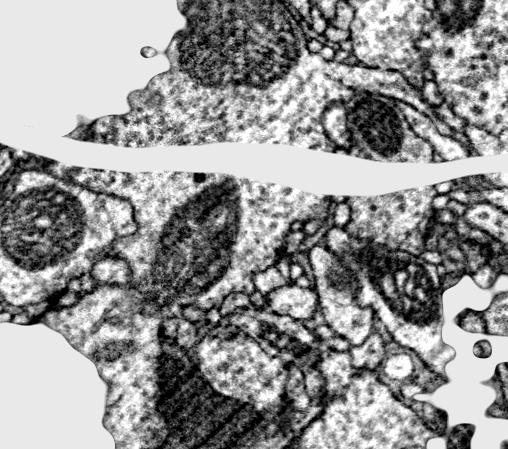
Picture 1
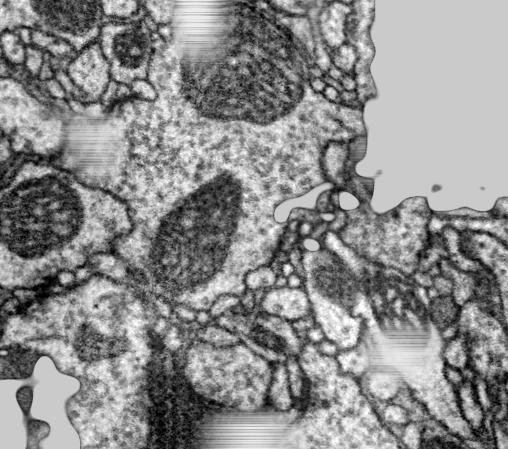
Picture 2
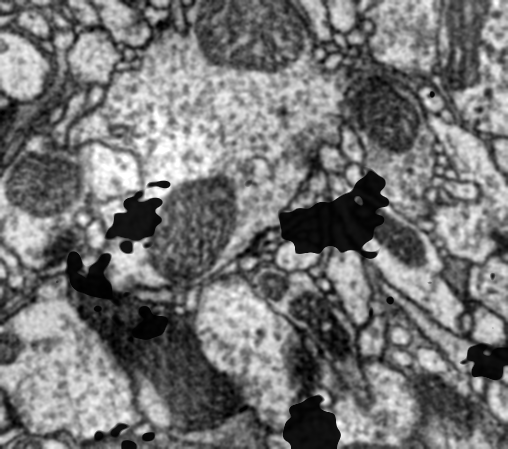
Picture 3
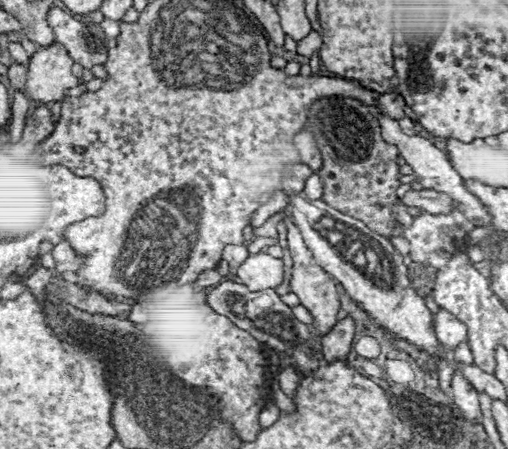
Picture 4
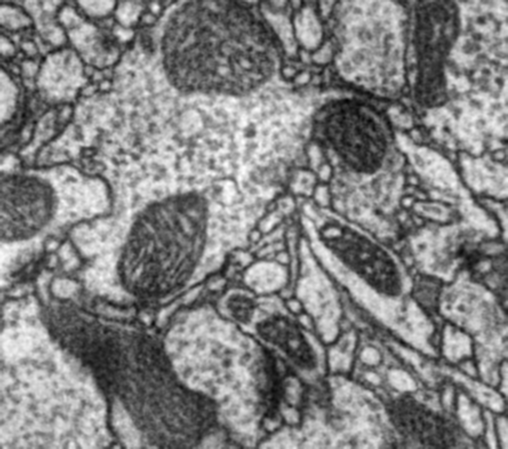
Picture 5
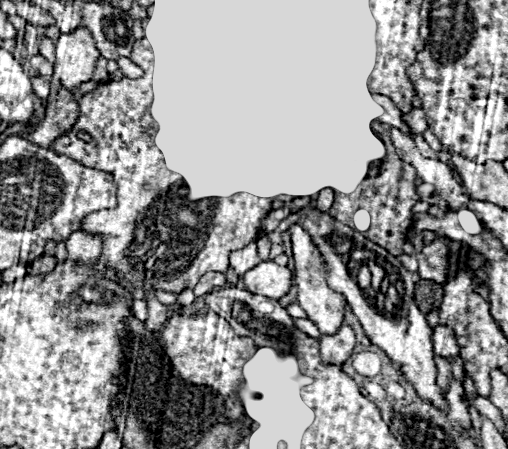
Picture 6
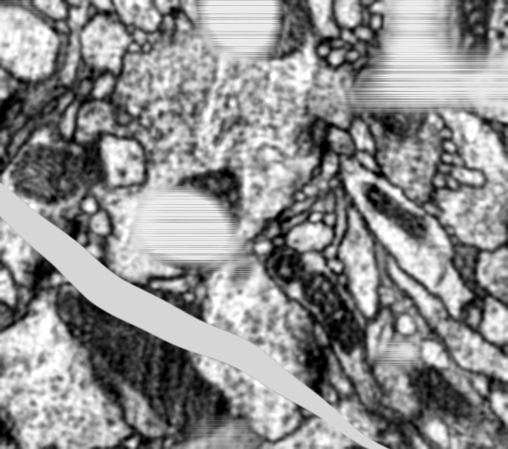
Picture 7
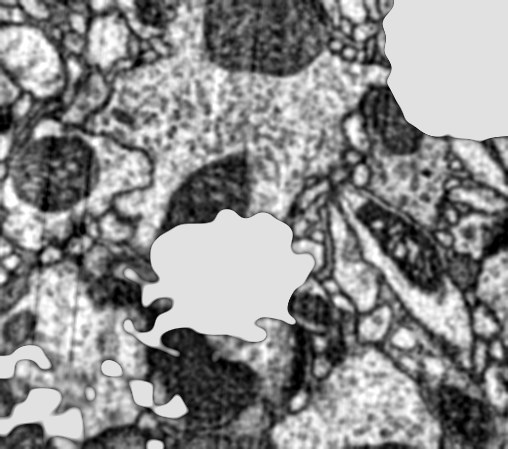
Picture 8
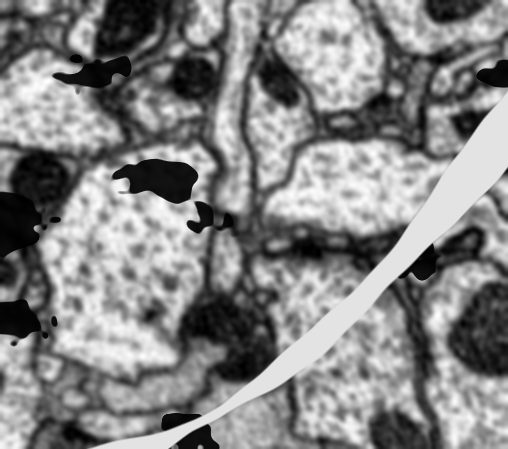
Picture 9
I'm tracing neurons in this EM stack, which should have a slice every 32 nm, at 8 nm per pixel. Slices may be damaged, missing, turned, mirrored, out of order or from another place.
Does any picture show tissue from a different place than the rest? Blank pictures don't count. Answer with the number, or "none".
9

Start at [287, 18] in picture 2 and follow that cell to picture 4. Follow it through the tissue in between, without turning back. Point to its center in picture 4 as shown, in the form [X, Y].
[267, 13]

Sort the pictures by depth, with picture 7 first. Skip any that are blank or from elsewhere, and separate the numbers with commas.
7, 3, 5, 4, 8, 6, 1, 2

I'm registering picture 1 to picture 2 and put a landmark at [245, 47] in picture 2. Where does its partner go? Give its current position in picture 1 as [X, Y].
[238, 14]

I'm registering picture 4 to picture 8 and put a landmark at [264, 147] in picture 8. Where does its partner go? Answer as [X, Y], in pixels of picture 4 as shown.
[215, 167]

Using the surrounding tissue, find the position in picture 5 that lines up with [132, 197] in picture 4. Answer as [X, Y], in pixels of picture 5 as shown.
[139, 199]

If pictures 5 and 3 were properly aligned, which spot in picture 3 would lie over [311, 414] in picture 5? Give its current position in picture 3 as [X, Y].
[341, 394]

